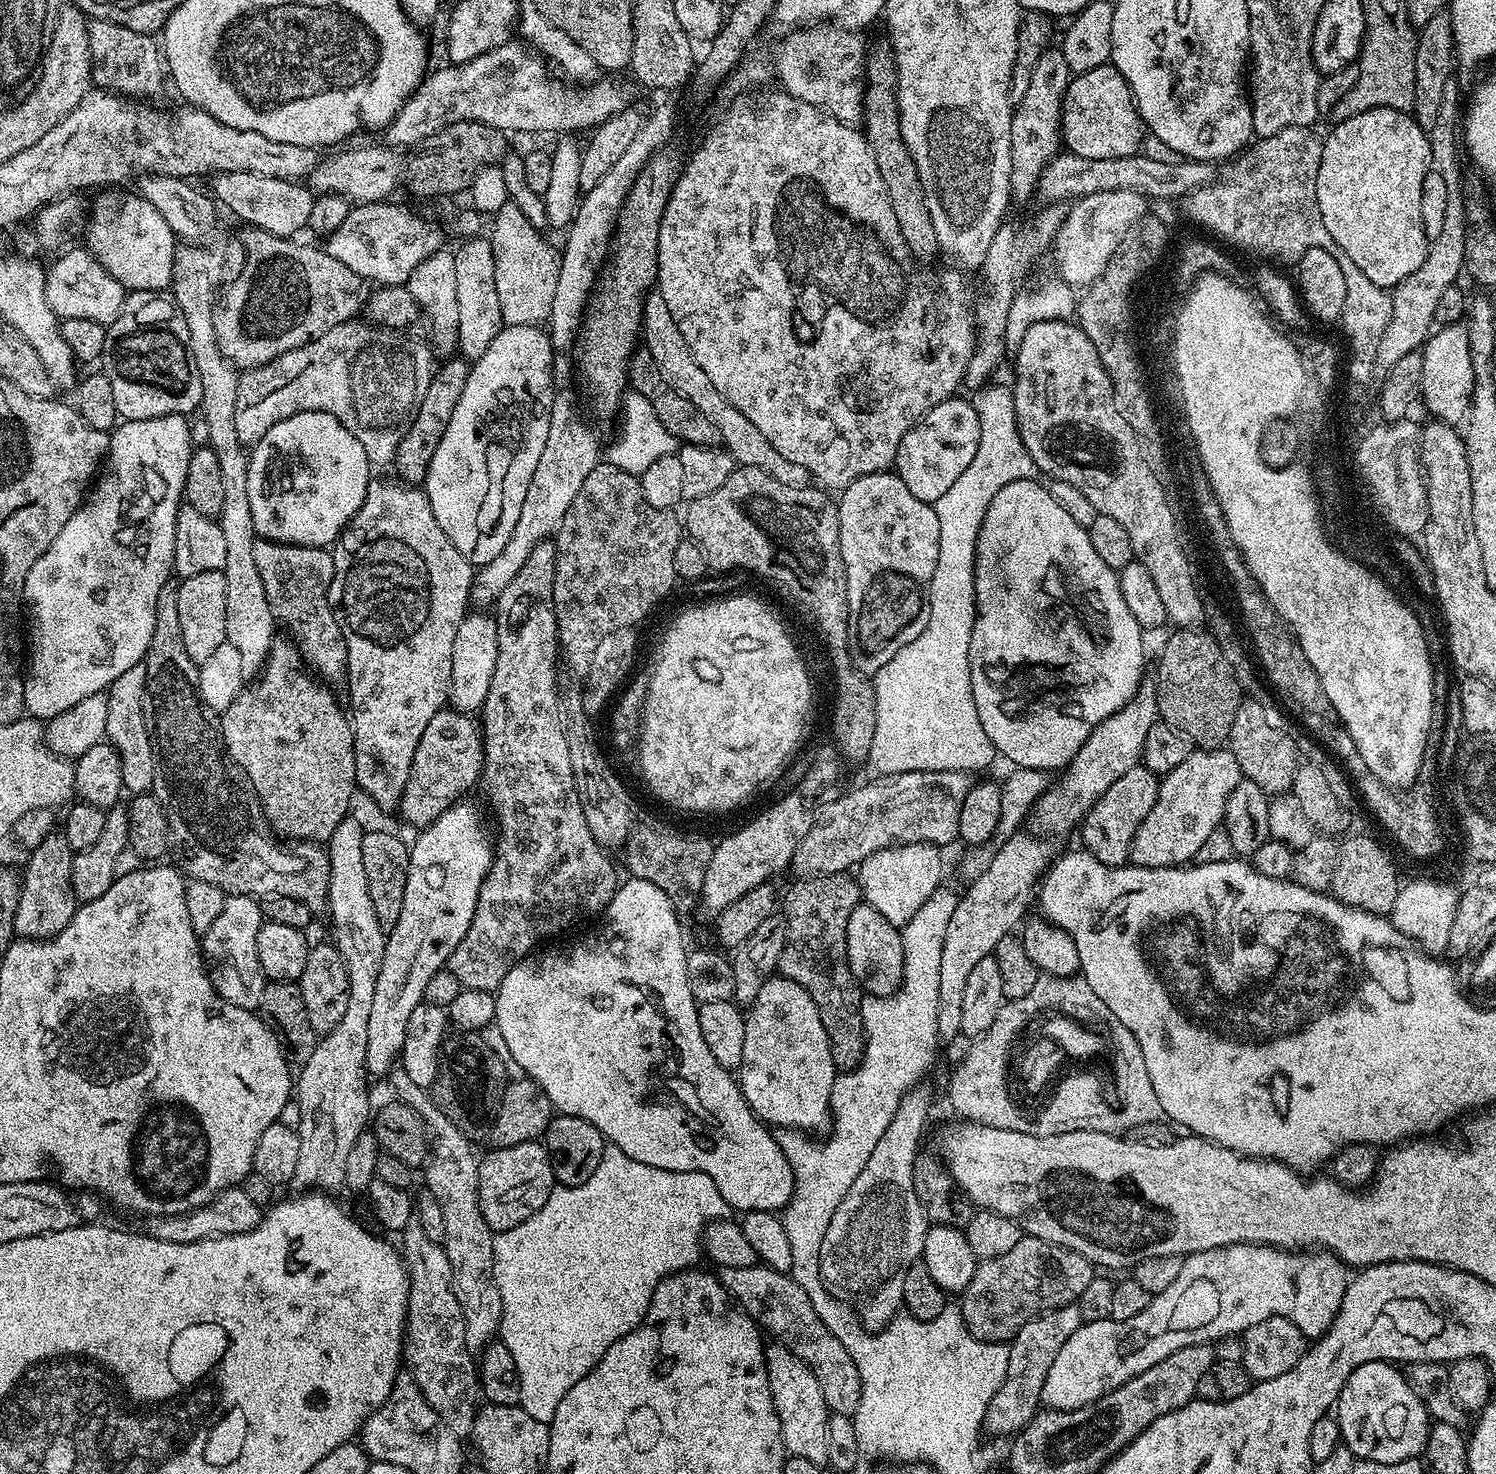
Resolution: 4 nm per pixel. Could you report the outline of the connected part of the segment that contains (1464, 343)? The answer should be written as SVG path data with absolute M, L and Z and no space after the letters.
M1453 322L1440 327L1429 335L1422 349L1422 382L1420 394L1422 404L1433 412L1435 419L1441 424L1460 426L1468 419L1468 411L1472 408L1472 395L1476 385L1474 362L1470 358L1470 338L1467 327L1463 323Z

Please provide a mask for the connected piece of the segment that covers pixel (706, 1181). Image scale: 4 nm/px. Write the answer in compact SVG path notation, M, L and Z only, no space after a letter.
M611 1146L605 1147L602 1162L598 1162L598 1170L582 1182L582 1186L553 1187L550 1198L546 1198L546 1206L538 1210L526 1222L514 1226L505 1232L497 1232L494 1235L494 1278L498 1282L498 1290L502 1294L502 1322L500 1323L499 1339L514 1354L514 1366L518 1366L518 1378L522 1382L522 1394L519 1407L530 1414L530 1418L538 1418L538 1422L551 1425L554 1418L554 1410L558 1410L558 1402L570 1394L570 1386L582 1382L594 1366L626 1334L633 1332L644 1321L646 1310L654 1298L654 1290L671 1273L682 1272L686 1268L693 1267L696 1259L702 1256L702 1241L706 1225L714 1220L725 1219L729 1215L728 1203L718 1194L718 1186L714 1186L714 1178L710 1178L704 1172L675 1172L674 1170L662 1170L654 1166L646 1166L646 1162L634 1162L622 1150Z

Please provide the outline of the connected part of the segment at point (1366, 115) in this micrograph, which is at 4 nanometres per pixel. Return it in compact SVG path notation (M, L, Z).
M1375 108L1374 110L1362 110L1362 114L1354 114L1354 118L1346 118L1331 125L1332 133L1327 137L1323 137L1322 143L1324 149L1322 150L1322 162L1318 166L1318 210L1322 210L1322 222L1326 222L1326 230L1330 230L1330 238L1334 238L1337 249L1346 258L1350 258L1350 262L1354 262L1354 266L1358 266L1358 270L1362 270L1362 274L1366 274L1366 278L1370 278L1370 282L1374 282L1374 286L1379 288L1387 288L1389 290L1396 287L1397 284L1401 284L1403 280L1410 274L1414 274L1414 270L1418 270L1418 266L1422 266L1422 262L1428 256L1428 250L1430 247L1430 232L1424 229L1424 179L1428 176L1428 168L1430 172L1430 165L1432 164L1432 151L1430 150L1430 142L1428 141L1428 133L1424 129L1418 126L1418 122L1411 114L1407 112L1399 112L1393 108Z

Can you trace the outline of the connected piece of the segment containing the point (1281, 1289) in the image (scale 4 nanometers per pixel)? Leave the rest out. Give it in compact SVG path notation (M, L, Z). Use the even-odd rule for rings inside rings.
M1227 1244L1224 1248L1194 1252L1184 1257L1182 1270L1178 1278L1174 1278L1174 1283L1155 1293L1146 1310L1134 1314L1134 1318L1081 1323L1080 1328L1062 1342L1062 1350L1058 1350L1050 1366L1050 1374L1046 1374L1041 1405L1066 1410L1092 1404L1110 1394L1110 1390L1118 1390L1118 1386L1142 1374L1142 1370L1150 1370L1150 1366L1162 1362L1162 1358L1170 1358L1174 1350L1195 1344L1212 1344L1224 1336L1242 1334L1250 1326L1266 1322L1266 1318L1281 1316L1294 1322L1306 1338L1322 1337L1326 1330L1330 1330L1338 1314L1338 1306L1342 1306L1349 1279L1349 1265L1343 1264L1327 1250L1281 1250L1268 1244Z

